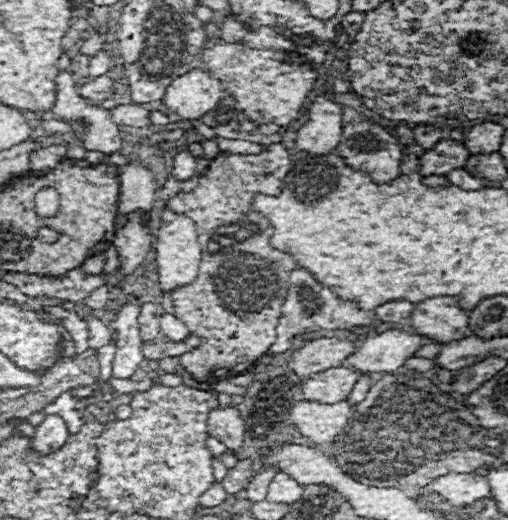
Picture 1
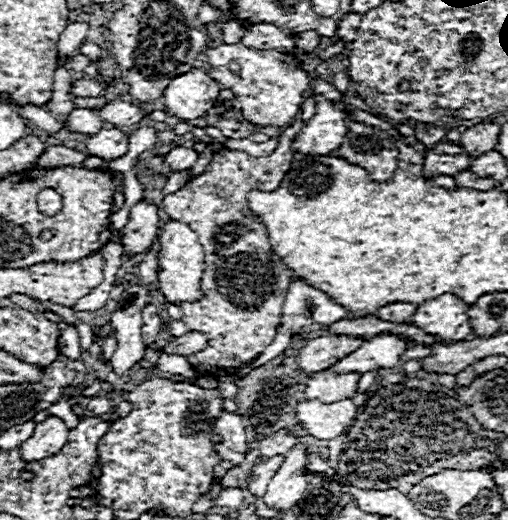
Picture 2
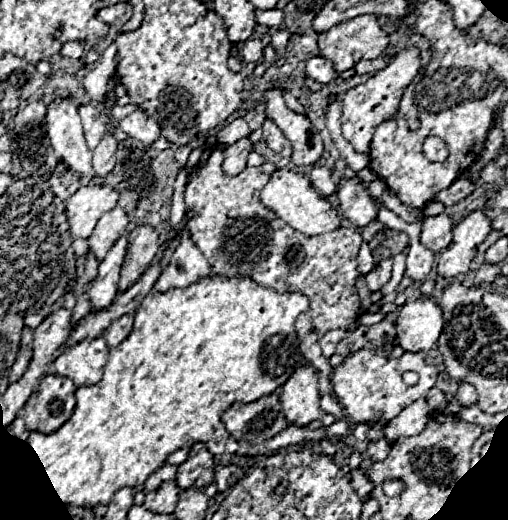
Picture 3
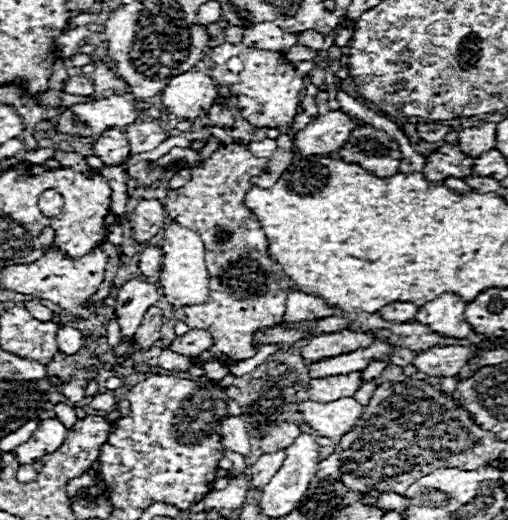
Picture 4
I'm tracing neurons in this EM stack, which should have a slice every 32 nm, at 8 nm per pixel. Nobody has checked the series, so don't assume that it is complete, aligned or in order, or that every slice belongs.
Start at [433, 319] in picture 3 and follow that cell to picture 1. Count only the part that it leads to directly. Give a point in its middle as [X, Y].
[195, 95]

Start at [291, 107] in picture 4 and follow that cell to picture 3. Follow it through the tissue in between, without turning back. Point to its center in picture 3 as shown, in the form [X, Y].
[368, 386]

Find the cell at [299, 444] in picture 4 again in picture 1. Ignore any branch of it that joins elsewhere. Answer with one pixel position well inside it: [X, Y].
[282, 490]

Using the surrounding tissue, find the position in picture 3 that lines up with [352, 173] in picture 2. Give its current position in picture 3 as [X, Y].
[252, 391]

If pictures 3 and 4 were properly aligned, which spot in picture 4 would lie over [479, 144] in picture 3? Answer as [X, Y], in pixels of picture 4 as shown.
[16, 173]

